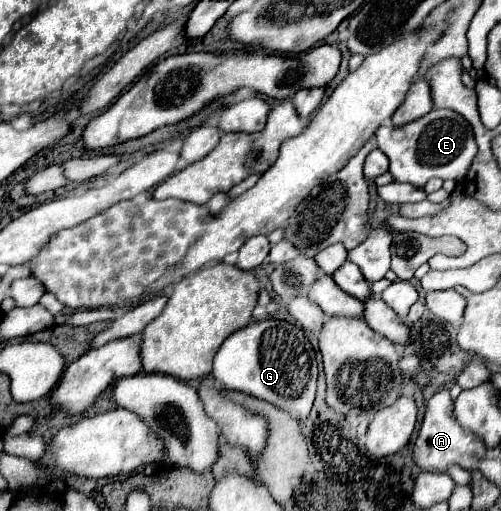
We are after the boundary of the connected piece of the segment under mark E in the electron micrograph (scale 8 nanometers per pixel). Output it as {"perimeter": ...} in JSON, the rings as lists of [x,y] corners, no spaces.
{"perimeter":[[[433,109],[403,127],[383,125],[377,129],[375,137],[379,149],[389,157],[389,173],[393,179],[397,183],[411,183],[413,187],[425,187],[431,177],[461,181],[477,155],[477,143],[469,123],[451,109]]]}

